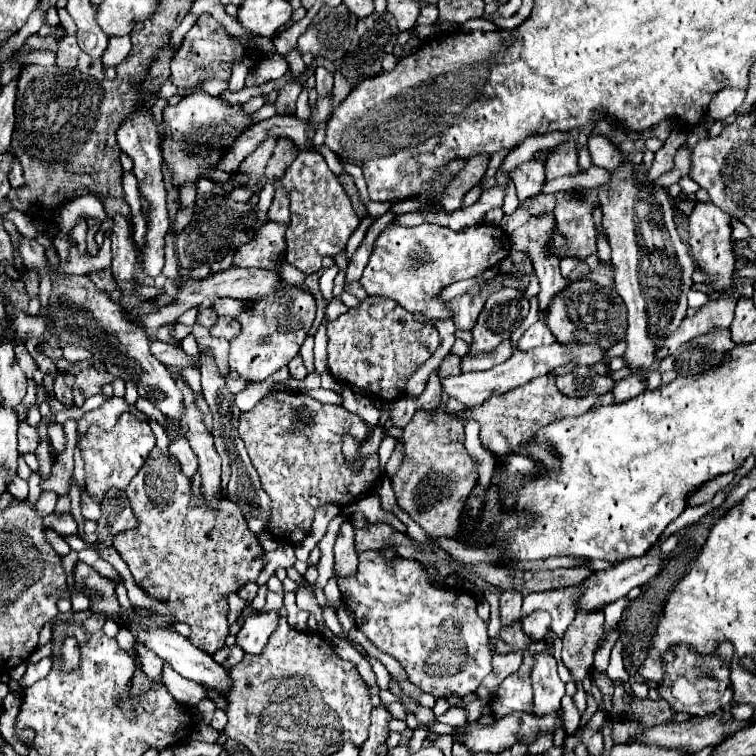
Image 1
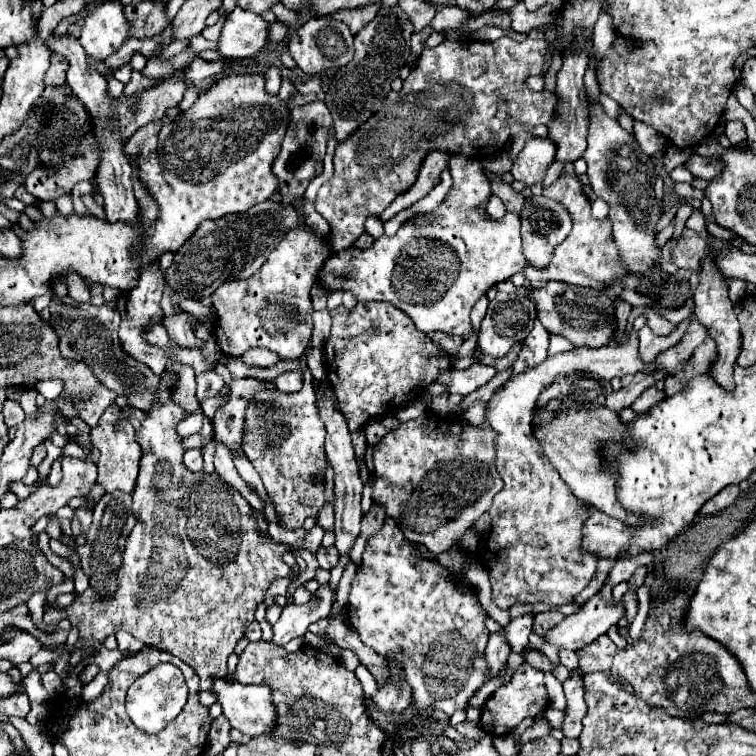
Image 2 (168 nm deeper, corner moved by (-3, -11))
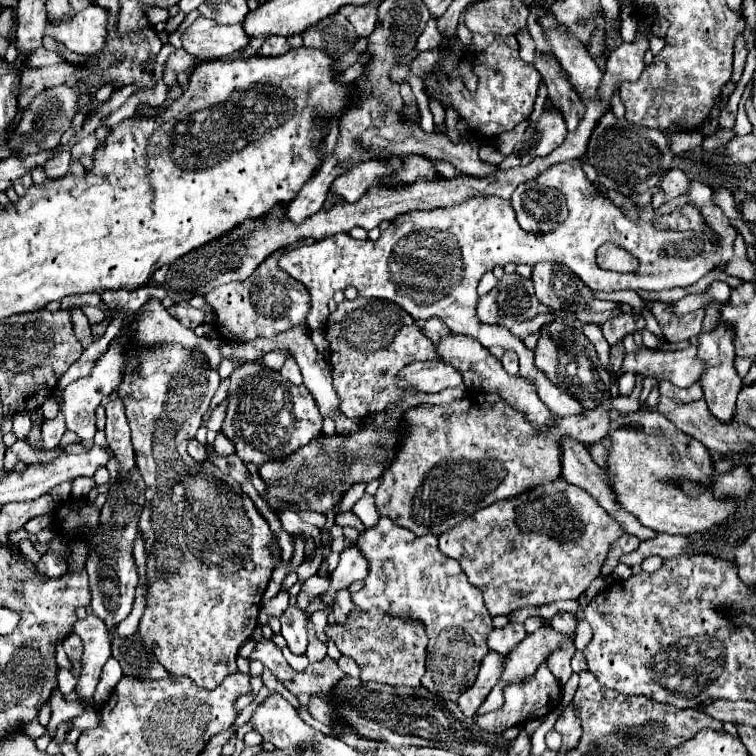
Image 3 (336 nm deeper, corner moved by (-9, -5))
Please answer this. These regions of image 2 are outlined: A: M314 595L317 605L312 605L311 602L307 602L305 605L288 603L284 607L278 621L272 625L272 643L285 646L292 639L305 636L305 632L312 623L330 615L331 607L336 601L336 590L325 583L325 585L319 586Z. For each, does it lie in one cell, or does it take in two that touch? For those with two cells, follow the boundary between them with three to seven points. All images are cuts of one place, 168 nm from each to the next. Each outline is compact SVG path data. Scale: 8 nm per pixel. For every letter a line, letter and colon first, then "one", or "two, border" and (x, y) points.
A: one

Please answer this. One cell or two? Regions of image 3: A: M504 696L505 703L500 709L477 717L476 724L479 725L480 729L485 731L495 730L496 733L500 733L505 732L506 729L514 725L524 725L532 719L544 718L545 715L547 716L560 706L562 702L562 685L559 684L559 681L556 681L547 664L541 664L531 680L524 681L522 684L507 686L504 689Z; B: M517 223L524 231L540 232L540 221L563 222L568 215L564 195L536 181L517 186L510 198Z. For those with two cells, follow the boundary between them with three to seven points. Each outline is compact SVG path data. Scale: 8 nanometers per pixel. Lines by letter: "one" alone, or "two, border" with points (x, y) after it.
A: one
B: one

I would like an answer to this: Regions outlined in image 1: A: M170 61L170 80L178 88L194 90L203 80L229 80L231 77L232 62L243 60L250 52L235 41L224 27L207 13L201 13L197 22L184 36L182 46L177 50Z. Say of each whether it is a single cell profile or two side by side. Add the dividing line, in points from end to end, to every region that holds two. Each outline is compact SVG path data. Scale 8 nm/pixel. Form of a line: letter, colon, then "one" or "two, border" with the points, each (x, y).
A: one

